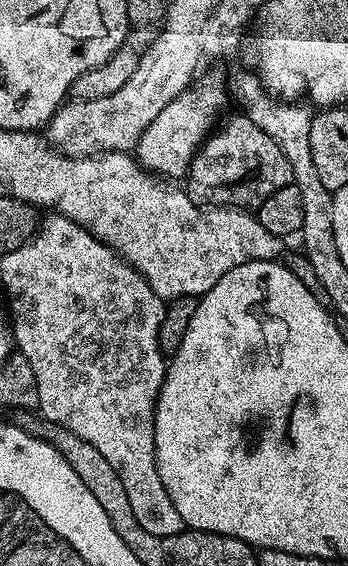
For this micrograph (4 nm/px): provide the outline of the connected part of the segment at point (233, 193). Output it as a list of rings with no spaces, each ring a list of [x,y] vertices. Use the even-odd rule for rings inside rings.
[[[246,115],[233,118],[231,126],[224,133],[218,133],[190,158],[185,173],[185,192],[194,205],[255,211],[273,191],[281,191],[281,187],[292,184],[293,167],[289,167],[285,151]]]

